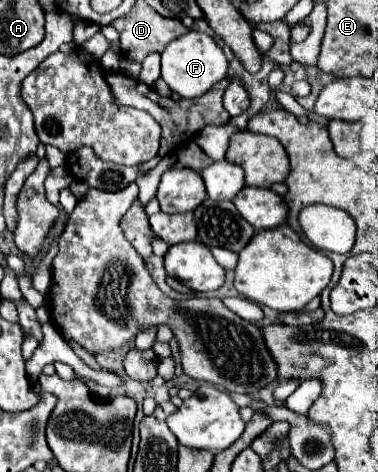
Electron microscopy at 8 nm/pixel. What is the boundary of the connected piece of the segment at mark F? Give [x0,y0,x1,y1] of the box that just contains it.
[161,31,227,99]

